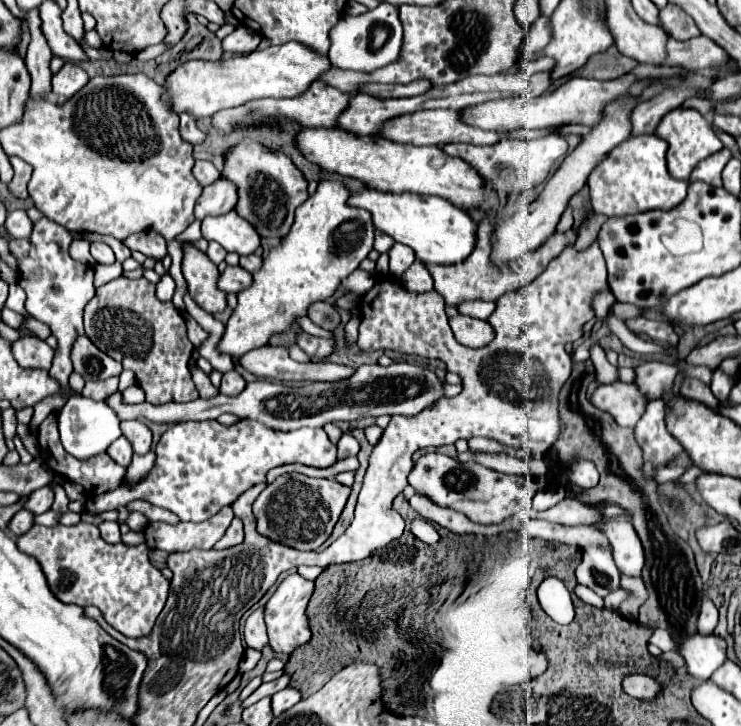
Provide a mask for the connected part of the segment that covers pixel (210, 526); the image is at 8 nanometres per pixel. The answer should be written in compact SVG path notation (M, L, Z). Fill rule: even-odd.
M226 506L222 512L198 524L178 522L172 526L164 522L150 522L144 528L144 536L148 548L158 548L164 552L182 552L192 548L210 550L226 534L232 520L234 512Z

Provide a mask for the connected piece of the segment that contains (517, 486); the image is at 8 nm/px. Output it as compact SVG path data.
M424 454L414 470L410 472L408 482L414 486L420 494L430 494L434 502L442 506L450 506L452 510L458 510L466 514L476 524L500 524L506 518L530 508L532 496L540 486L536 486L534 476L524 474L504 474L494 468L482 466L478 462L458 462L456 458L444 456L444 454Z

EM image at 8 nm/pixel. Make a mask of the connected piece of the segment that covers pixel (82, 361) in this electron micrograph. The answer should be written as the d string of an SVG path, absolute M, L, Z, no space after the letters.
M86 336L78 338L78 342L74 342L72 362L74 362L74 370L84 380L106 380L110 376L120 376L120 372L124 370L120 362L116 362L108 354L100 352Z

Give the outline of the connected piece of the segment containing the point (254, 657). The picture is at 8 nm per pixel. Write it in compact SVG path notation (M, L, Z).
M246 650L246 654L244 654L244 658L242 658L242 662L240 662L240 668L238 668L238 672L240 674L244 674L244 672L248 672L248 670L252 670L256 664L258 664L258 660L260 660L260 652L256 652L256 650Z

